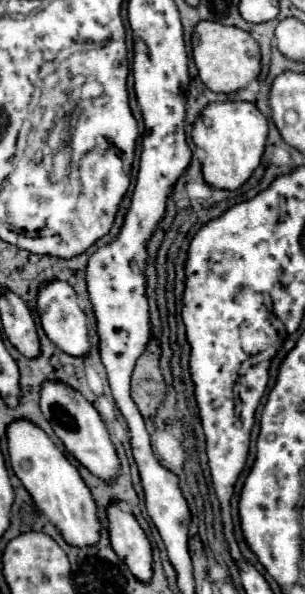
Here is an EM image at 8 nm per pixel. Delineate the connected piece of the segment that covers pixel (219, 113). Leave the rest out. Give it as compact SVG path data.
M210 102L194 122L192 142L208 152L202 176L214 188L240 188L260 164L268 136L268 122L252 102Z

